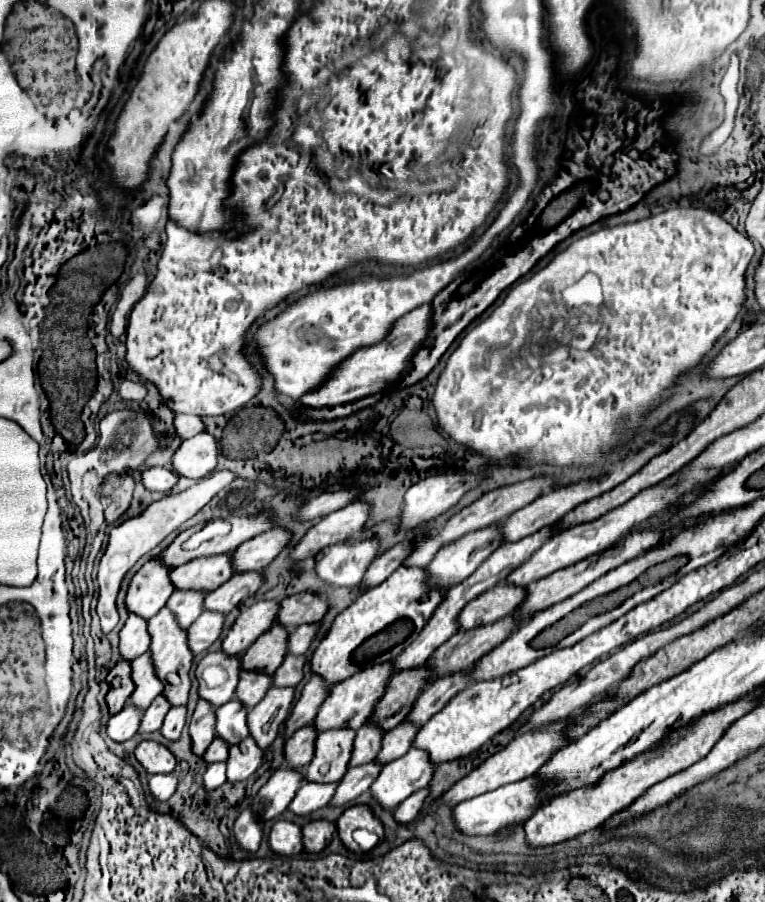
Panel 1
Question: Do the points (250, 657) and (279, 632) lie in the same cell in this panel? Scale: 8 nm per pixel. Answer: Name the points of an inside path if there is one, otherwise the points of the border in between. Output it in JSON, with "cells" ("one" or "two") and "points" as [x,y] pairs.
{"cells":"one","points":[[264,643]]}

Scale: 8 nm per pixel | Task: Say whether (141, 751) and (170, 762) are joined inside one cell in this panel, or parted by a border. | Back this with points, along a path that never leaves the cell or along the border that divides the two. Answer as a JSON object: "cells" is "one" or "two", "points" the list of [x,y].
{"cells":"one","points":[[155,765]]}

